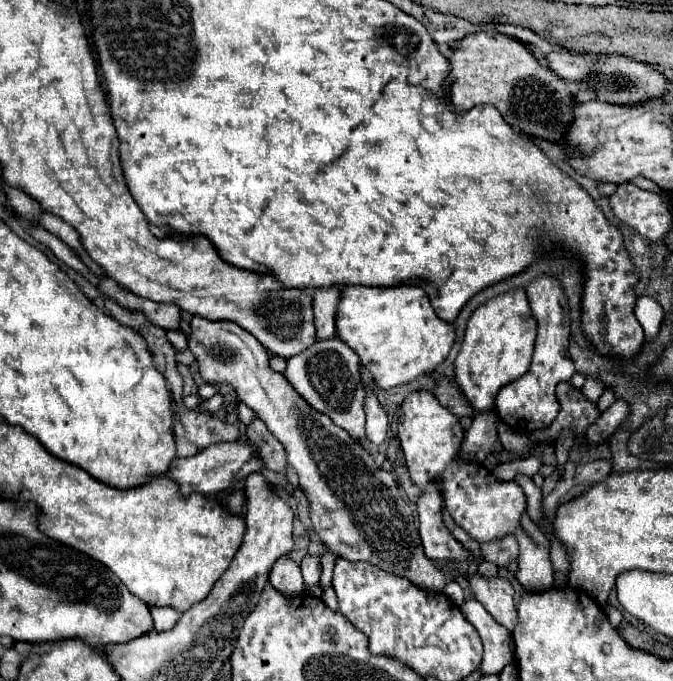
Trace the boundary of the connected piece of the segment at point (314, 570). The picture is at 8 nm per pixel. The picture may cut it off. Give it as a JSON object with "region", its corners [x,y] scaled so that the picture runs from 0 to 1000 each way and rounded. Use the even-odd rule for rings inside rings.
{"region":[[[453,815],[453,818],[450,818],[450,827],[447,827],[447,841],[450,841],[453,862],[474,859],[474,844],[477,844],[474,818],[468,818],[468,815]]]}

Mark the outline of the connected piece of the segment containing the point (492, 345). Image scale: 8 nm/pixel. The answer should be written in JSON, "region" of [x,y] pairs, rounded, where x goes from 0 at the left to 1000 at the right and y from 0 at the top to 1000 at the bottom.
{"region":[[[777,424],[741,433],[700,463],[685,515],[676,527],[676,559],[703,601],[712,606],[730,604],[741,571],[786,542],[795,492],[798,471],[786,460],[786,442]]]}

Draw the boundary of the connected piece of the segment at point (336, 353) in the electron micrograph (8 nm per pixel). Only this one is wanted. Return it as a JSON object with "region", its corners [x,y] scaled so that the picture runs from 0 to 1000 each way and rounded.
{"region":[[[501,495],[486,501],[468,501],[450,518],[423,527],[426,539],[421,551],[438,568],[438,574],[459,589],[459,595],[492,612],[492,618],[513,630],[527,648],[542,642],[542,601],[539,601],[539,557],[533,554],[533,524]]]}

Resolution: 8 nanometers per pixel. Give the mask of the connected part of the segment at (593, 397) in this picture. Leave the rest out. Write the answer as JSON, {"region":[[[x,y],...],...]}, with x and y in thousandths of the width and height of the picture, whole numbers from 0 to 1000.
{"region":[[[872,554],[869,557],[869,565],[866,565],[866,580],[875,586],[875,589],[887,589],[893,580],[896,580],[896,562],[890,557],[881,557],[881,554]]]}

